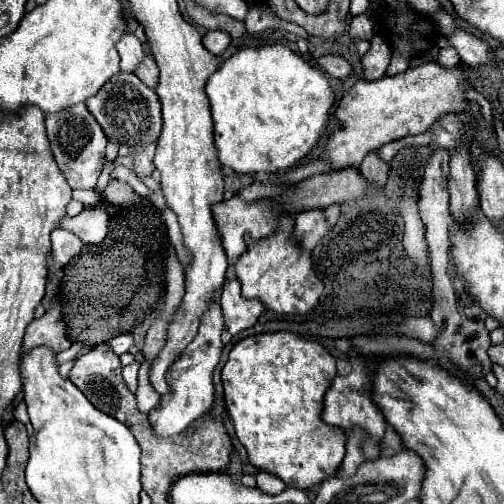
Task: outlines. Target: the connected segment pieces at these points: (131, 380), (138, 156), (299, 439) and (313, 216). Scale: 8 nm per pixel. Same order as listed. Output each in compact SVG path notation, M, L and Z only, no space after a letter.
M137 361L131 362L129 366L123 366L123 380L127 384L127 388L131 392L136 392L137 390L137 370L140 368L140 363Z
M153 144L135 152L135 174L139 178L151 176L151 172L155 170L155 166L153 166L153 154L155 154L155 146Z
M291 332L257 334L243 338L233 346L223 366L221 378L225 388L225 406L233 422L239 442L247 450L247 458L259 470L277 474L287 486L307 490L335 476L345 456L345 432L327 426L321 420L323 396L335 376L335 358L319 344L303 340Z
M307 210L307 212L299 212L295 216L293 238L305 250L313 250L317 246L317 242L327 234L327 230L329 230L329 226L327 226L327 220L323 218L321 210Z

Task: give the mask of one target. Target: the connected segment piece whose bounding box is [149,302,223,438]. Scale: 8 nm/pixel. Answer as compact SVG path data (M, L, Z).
M211 302L209 310L201 316L201 326L199 326L195 340L185 348L181 358L169 368L167 382L171 386L171 392L161 396L159 406L149 412L149 424L155 436L169 438L169 436L183 432L193 420L201 418L213 406L213 392L215 392L213 390L213 370L219 364L219 356L223 350L221 332L223 332L221 306L217 302Z

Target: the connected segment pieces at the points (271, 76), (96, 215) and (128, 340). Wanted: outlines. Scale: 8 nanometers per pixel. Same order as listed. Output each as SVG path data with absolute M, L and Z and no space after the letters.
M281 44L243 48L235 52L215 74L211 74L205 92L211 102L219 160L223 166L229 166L239 174L277 174L303 160L325 134L329 110L335 104L335 94L329 86L329 80L317 68L309 66L301 56Z
M97 206L97 208L85 208L81 214L69 218L61 218L59 228L65 228L73 234L77 234L85 244L99 244L107 236L107 224L109 224L109 208Z
M121 334L117 338L111 338L107 344L111 346L111 350L115 354L123 354L123 352L127 352L133 346L133 336L131 334Z

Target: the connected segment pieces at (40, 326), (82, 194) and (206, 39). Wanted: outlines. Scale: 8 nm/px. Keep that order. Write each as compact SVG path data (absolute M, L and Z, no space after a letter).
M57 294L53 296L51 306L45 312L45 316L35 318L27 326L27 332L23 336L23 350L25 352L29 348L37 348L37 346L49 346L55 352L67 350L71 346L71 342L67 338L67 332L65 332L65 322L63 322L61 304L59 304L59 296Z
M73 190L73 198L83 206L95 206L97 202L101 202L101 194L97 194L95 190Z
M209 30L205 36L203 36L203 46L213 52L213 54L223 54L225 48L231 44L231 36L221 32L221 30Z

